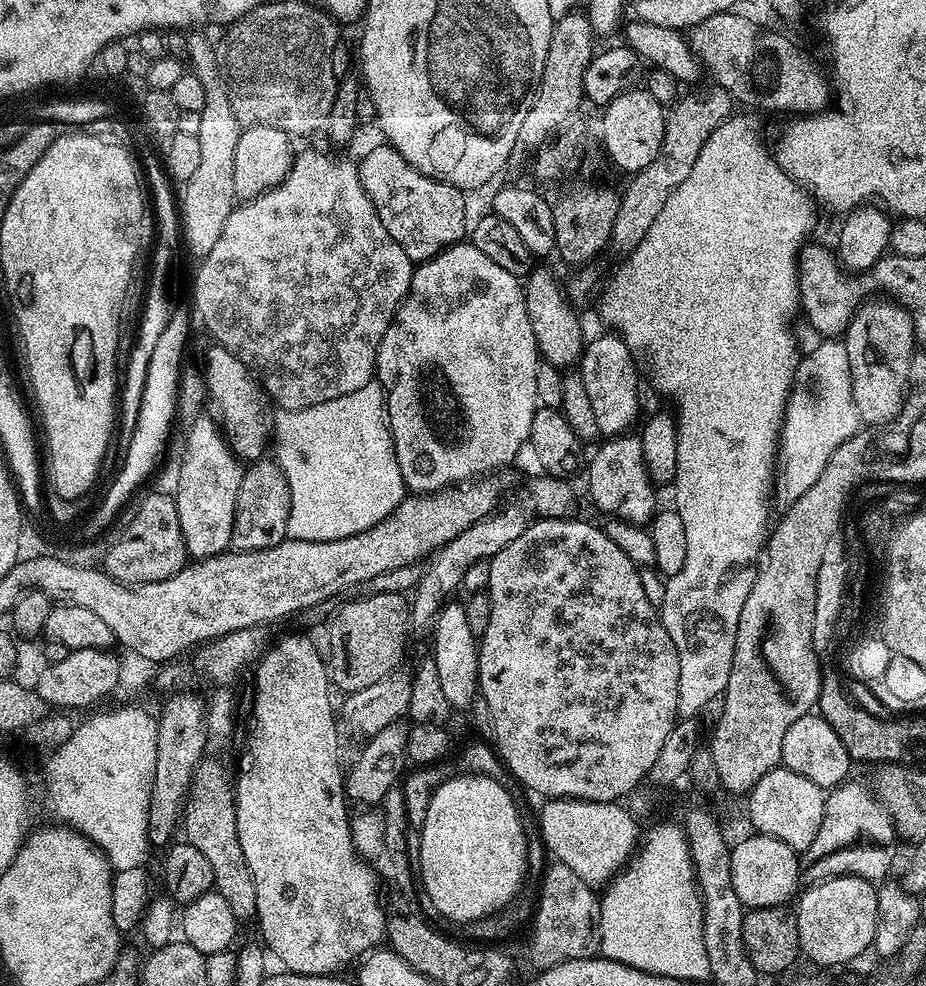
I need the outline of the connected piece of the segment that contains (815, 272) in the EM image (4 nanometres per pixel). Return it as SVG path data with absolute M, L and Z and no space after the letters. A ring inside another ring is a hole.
M805 243L796 258L796 281L800 291L802 316L812 323L812 328L824 338L836 338L848 331L848 323L856 316L856 311L865 303L868 288L860 278L846 275L837 257L827 252L820 244Z

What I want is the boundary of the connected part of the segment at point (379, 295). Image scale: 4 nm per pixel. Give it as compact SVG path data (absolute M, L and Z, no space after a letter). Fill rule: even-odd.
M304 152L295 157L292 169L278 186L274 186L261 196L252 200L237 203L232 209L230 218L226 218L226 226L219 235L214 250L199 261L200 269L196 272L196 281L192 284L192 304L194 316L204 323L204 328L213 336L219 347L225 348L234 358L238 358L249 368L259 373L258 379L269 400L277 409L286 412L297 412L310 406L318 406L322 402L330 402L334 398L342 398L342 394L354 394L362 386L373 383L376 371L376 355L378 346L386 334L392 319L412 281L414 262L390 238L386 226L382 226L382 218L378 218L378 210L374 210L374 202L366 194L362 186L360 170L355 159L347 160L344 156L335 156L332 152Z

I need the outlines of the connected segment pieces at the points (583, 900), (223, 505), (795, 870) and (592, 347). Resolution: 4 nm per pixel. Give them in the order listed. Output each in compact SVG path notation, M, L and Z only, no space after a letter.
M559 862L547 865L539 881L540 901L534 904L534 915L530 921L532 933L528 936L528 956L533 969L552 968L567 960L590 960L600 950L600 896L593 885L586 883L570 866Z
M192 438L189 439L188 450L179 464L180 473L176 476L174 499L178 506L178 522L182 526L184 545L189 557L193 561L206 560L217 556L219 552L229 551L238 502L238 486L242 479L241 463L223 439Z
M751 835L731 845L730 874L734 892L745 909L787 905L801 887L801 857L793 848L786 846L786 842L778 842L778 838Z
M608 334L612 336L596 336L587 341L584 355L580 357L578 369L585 383L587 397L590 398L591 409L595 413L595 421L598 422L600 436L611 438L629 431L628 428L636 420L640 412L640 376L636 373L634 353L628 349L623 336L619 334Z

